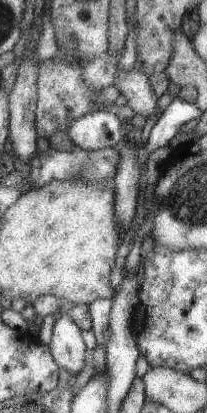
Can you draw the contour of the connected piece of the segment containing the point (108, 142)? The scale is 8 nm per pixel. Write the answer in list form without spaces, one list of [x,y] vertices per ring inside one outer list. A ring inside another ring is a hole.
[[[94,111],[80,116],[66,131],[77,147],[87,151],[118,148],[123,138],[120,121],[108,111]]]

